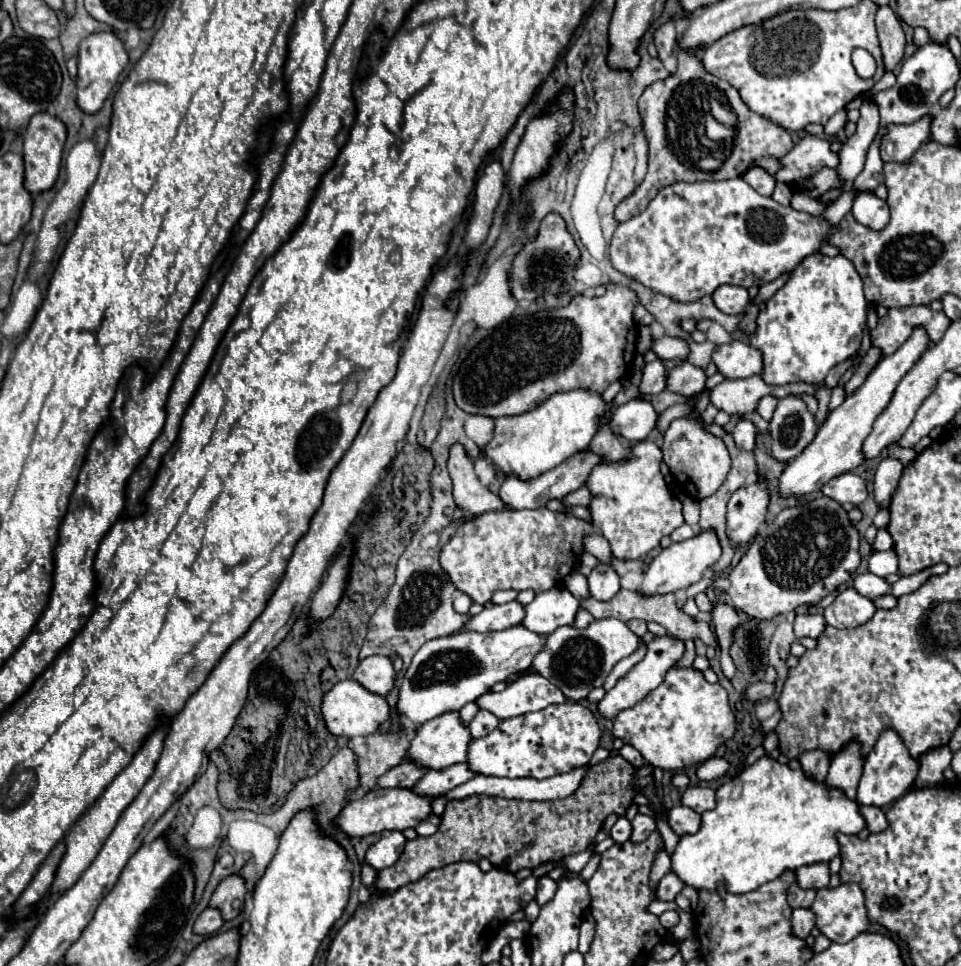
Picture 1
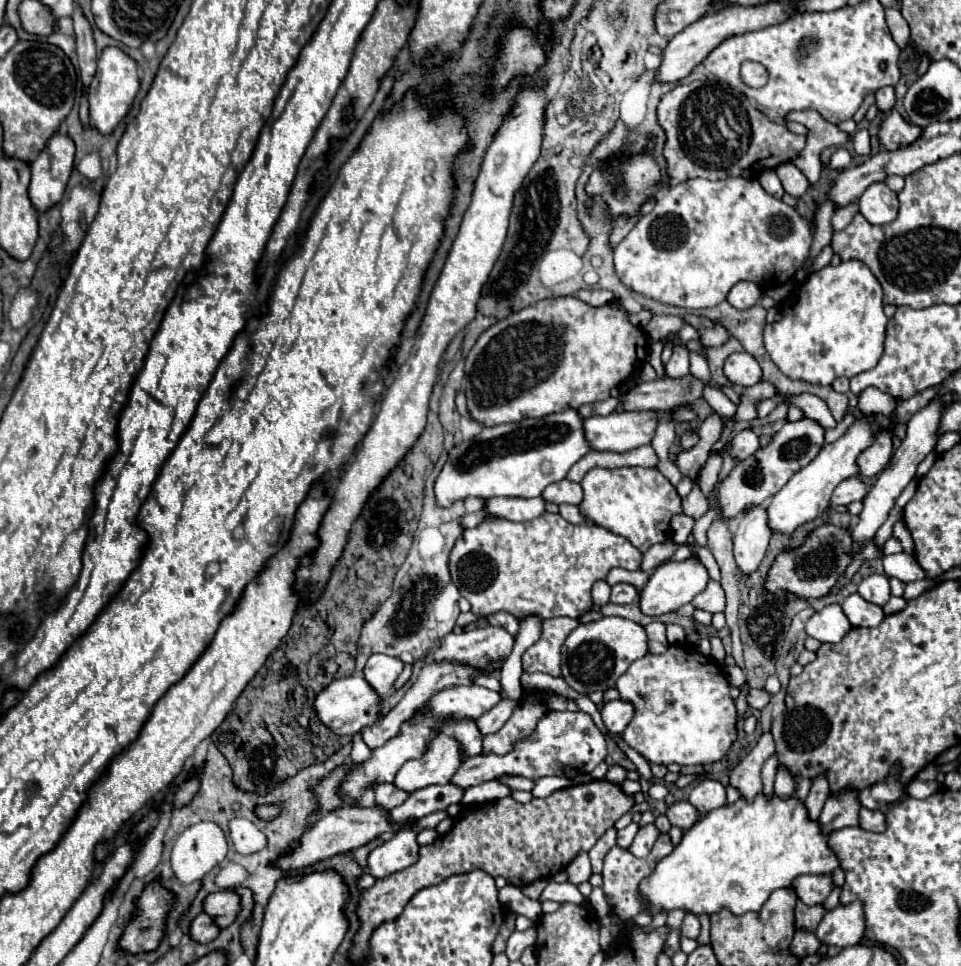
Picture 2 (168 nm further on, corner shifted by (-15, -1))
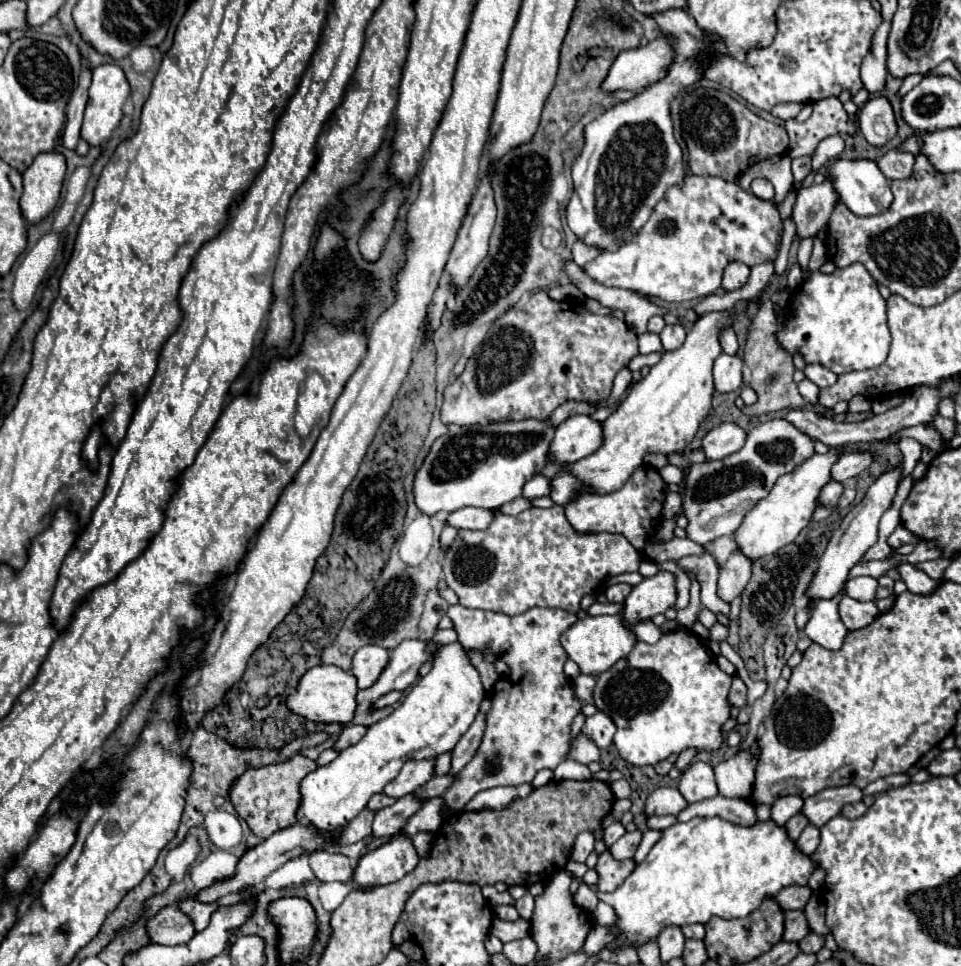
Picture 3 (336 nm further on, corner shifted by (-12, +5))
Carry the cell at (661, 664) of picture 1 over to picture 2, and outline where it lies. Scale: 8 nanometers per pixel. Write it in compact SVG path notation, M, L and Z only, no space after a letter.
M609 700L603 708L601 708L601 716L603 716L603 724L607 726L609 732L613 734L621 734L627 724L631 722L631 718L635 716L635 706L627 700Z

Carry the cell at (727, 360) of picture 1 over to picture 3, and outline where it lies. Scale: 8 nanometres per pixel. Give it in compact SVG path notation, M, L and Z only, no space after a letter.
M720 354L714 360L714 388L716 388L716 392L734 392L740 386L742 386L740 356Z

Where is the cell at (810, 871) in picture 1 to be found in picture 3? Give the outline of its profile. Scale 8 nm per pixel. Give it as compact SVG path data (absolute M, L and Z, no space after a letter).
M788 886L784 890L778 892L776 896L776 904L788 912L788 910L804 910L806 902L810 900L810 888L804 886L804 888L796 888L796 886Z

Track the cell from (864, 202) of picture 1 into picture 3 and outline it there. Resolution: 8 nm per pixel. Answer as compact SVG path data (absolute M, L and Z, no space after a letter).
M838 158L838 160L830 162L828 178L832 180L832 186L838 192L840 202L846 204L848 210L854 212L856 216L876 216L876 214L888 210L892 204L892 192L890 192L888 178L880 172L880 168L874 160Z

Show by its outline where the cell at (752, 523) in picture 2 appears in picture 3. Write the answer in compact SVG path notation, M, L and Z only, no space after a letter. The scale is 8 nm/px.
M740 552L730 554L726 566L720 568L718 596L724 602L732 602L736 596L742 594L750 576L752 576L752 562L744 560L744 556L740 556Z

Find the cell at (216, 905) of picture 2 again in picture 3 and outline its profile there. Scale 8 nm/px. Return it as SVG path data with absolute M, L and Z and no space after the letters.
M192 896L184 898L176 906L178 906L178 910L182 914L186 914L192 920L192 926L194 926L196 932L200 932L200 930L204 930L208 926L208 920L210 920L212 912L216 910L216 904L200 904L200 902L192 900Z

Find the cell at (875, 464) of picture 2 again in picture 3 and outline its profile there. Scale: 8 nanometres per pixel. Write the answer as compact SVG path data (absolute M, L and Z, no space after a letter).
M852 452L852 456L840 456L832 466L832 480L846 482L848 478L858 476L872 464L872 456L868 452Z

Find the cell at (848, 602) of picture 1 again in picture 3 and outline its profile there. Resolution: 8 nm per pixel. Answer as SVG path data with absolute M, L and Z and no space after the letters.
M850 596L840 598L840 618L848 630L860 630L872 624L878 614L880 612L874 602L858 602Z

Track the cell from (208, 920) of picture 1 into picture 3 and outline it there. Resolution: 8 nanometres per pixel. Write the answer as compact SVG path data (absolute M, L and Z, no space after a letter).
M176 904L162 908L156 916L146 922L146 934L152 944L186 944L194 936L194 932L196 930L192 928L192 922L176 908Z

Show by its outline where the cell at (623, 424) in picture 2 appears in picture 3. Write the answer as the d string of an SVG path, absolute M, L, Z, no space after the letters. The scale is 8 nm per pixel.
M570 416L554 430L554 438L552 438L550 450L548 450L548 462L560 462L560 464L576 462L576 460L596 452L596 448L600 448L600 440L602 440L600 422L594 422L590 416Z

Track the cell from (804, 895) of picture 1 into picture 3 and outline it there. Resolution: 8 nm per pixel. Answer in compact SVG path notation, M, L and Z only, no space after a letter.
M792 910L784 914L784 942L800 942L808 932L808 920L802 910Z

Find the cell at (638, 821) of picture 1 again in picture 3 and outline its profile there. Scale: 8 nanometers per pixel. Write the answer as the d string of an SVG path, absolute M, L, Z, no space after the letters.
M634 830L634 832L626 832L618 842L614 842L608 850L612 854L614 860L628 860L634 856L638 844L640 844L640 838L642 838L642 832L640 830Z

